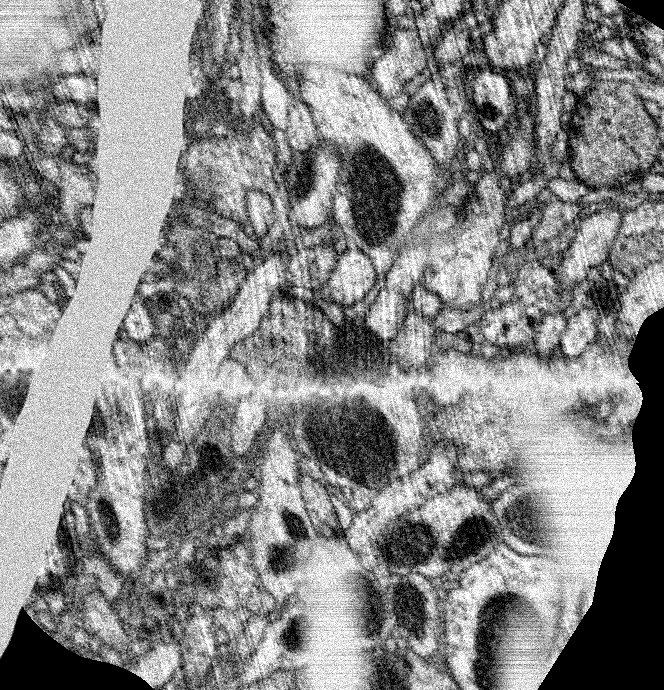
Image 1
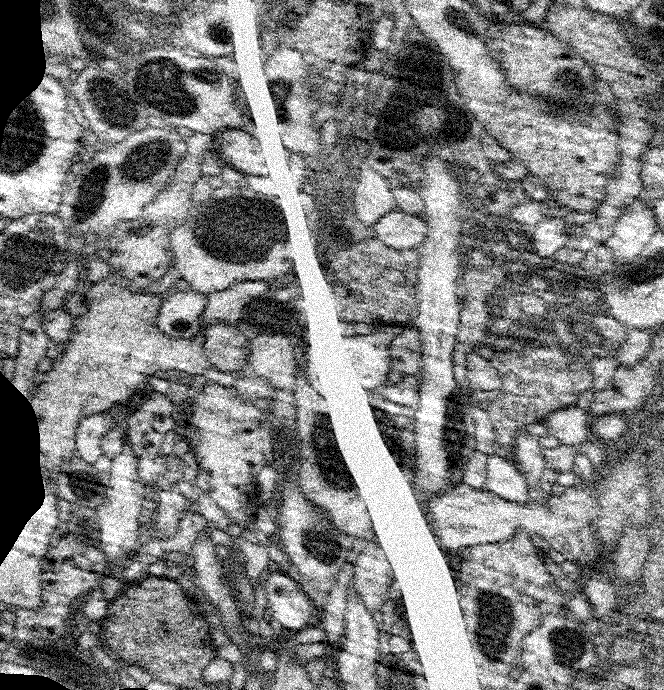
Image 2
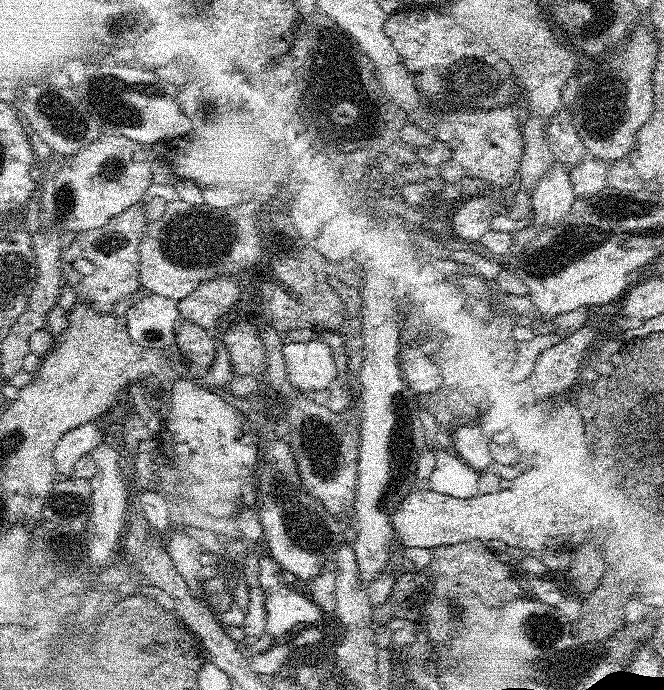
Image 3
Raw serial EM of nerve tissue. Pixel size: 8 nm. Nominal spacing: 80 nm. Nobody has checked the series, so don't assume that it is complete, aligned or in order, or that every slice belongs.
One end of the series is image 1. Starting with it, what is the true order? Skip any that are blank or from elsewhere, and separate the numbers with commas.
1, 2, 3

